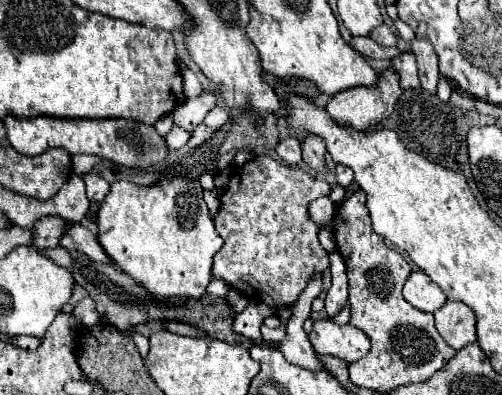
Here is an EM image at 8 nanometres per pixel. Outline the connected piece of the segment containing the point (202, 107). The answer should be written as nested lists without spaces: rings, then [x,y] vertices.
[[[202,92],[200,98],[186,100],[184,104],[180,104],[180,108],[172,112],[174,124],[180,126],[182,130],[194,132],[194,128],[204,120],[204,116],[218,104],[216,98],[218,96],[214,96],[214,92]]]

